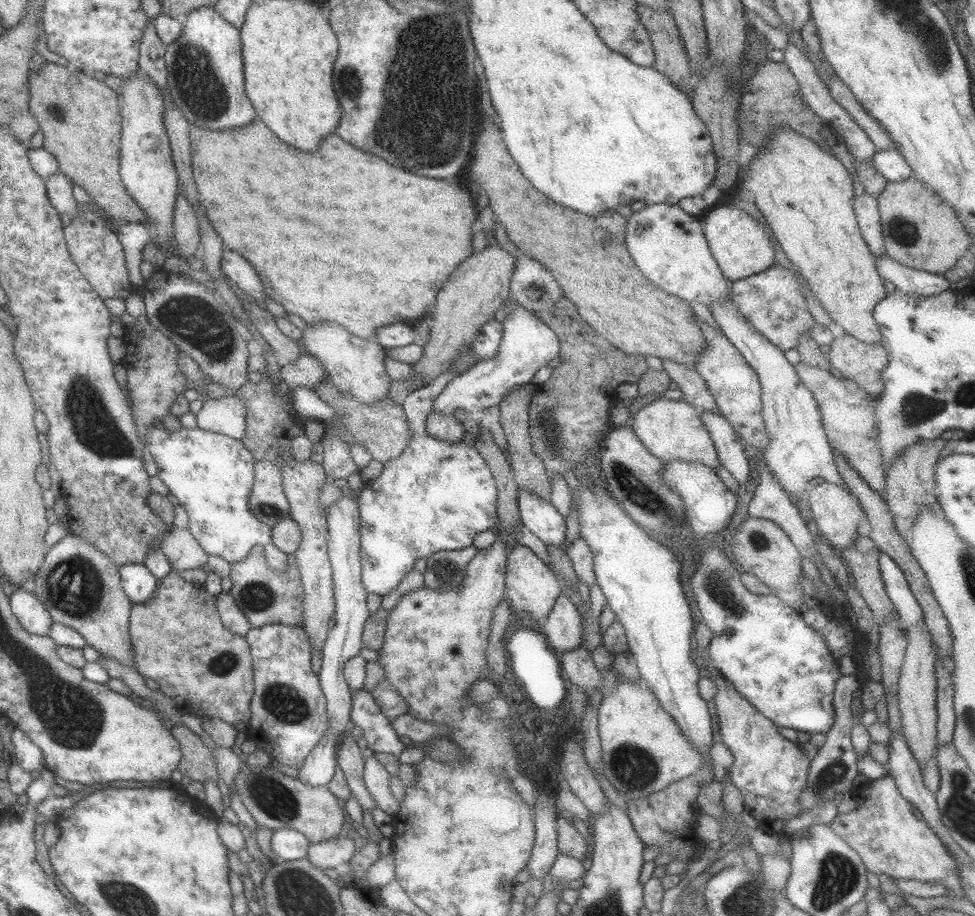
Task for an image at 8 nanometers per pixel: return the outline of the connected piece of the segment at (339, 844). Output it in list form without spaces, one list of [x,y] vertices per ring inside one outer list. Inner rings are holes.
[[[336,837],[330,840],[311,843],[307,852],[307,859],[320,870],[326,868],[340,869],[348,865],[349,860],[358,851],[360,845],[357,837]]]

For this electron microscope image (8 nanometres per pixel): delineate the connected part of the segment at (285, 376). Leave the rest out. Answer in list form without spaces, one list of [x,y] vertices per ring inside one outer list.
[[[307,353],[301,354],[293,363],[282,364],[279,368],[279,378],[288,391],[298,387],[314,388],[327,377],[321,362]]]

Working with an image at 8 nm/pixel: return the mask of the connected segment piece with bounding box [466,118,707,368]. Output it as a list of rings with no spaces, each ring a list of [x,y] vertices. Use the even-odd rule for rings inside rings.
[[[482,118],[482,130],[476,134],[476,140],[474,140],[474,150],[472,150],[472,158],[467,163],[466,172],[470,176],[472,182],[478,182],[482,184],[482,190],[486,190],[488,198],[490,198],[490,208],[494,213],[495,220],[498,224],[502,224],[506,230],[506,234],[509,236],[510,240],[520,249],[524,254],[528,254],[530,258],[540,262],[550,273],[552,273],[553,278],[557,280],[557,283],[562,287],[564,291],[564,296],[570,299],[574,306],[577,308],[578,314],[600,335],[603,336],[608,342],[611,342],[616,348],[623,350],[628,354],[644,355],[644,356],[657,356],[660,359],[670,359],[690,367],[695,368],[695,362],[697,361],[697,356],[707,347],[707,342],[705,342],[704,335],[700,330],[700,327],[696,324],[695,312],[691,307],[691,303],[681,299],[680,297],[668,294],[664,292],[661,288],[658,288],[652,281],[648,280],[642,273],[640,269],[636,267],[632,257],[628,256],[629,252],[625,245],[625,226],[627,223],[627,218],[620,215],[615,210],[607,210],[601,212],[596,216],[588,216],[584,213],[578,212],[577,210],[566,208],[556,202],[548,199],[548,196],[539,192],[522,176],[518,164],[514,162],[512,156],[510,156],[508,150],[506,150],[506,144],[502,140],[502,132],[498,126],[494,126],[492,122],[486,122]]]

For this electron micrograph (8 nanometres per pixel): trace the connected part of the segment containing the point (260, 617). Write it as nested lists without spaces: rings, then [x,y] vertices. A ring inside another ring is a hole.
[[[255,548],[242,561],[231,563],[230,578],[233,582],[229,592],[236,601],[236,605],[246,616],[252,628],[262,627],[266,624],[303,624],[304,591],[301,572],[296,557],[288,555],[287,570],[280,574],[268,568],[265,559],[265,548]]]

